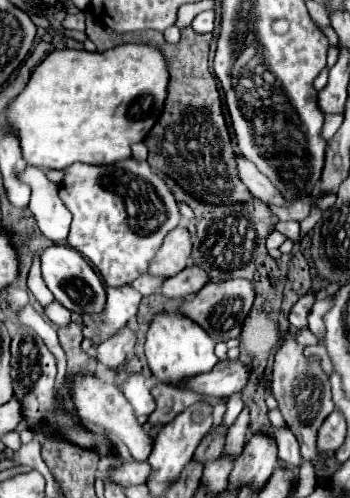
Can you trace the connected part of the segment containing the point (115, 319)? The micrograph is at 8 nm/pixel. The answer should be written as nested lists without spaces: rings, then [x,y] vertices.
[[[130,284],[106,290],[108,290],[108,304],[104,318],[98,324],[98,334],[102,334],[104,338],[120,332],[128,320],[136,318],[138,304],[142,298],[142,294],[138,294],[138,290],[134,290]]]

